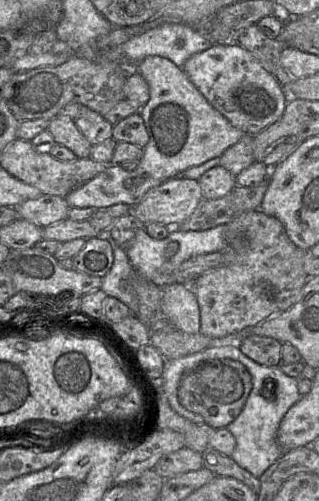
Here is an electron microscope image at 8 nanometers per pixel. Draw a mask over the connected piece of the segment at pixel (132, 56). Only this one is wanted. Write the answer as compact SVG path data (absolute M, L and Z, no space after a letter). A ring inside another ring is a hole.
M164 22L132 37L119 47L131 64L148 56L159 56L182 68L191 56L213 45L188 24Z

